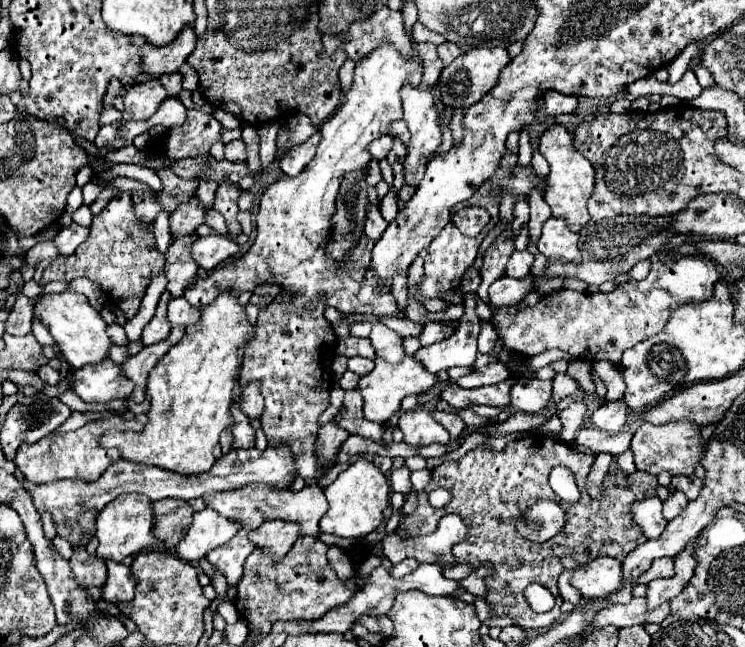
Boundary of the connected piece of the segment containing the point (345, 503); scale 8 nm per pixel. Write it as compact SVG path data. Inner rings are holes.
M359 458L345 472L337 476L333 484L325 488L325 496L329 500L329 512L321 518L321 532L335 534L339 538L363 538L373 532L385 518L383 510L389 506L389 480L385 474L369 460Z

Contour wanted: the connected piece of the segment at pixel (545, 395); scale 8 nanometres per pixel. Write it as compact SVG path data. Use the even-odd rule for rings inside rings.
M521 380L511 388L511 406L517 412L541 414L551 398L551 382L549 380Z

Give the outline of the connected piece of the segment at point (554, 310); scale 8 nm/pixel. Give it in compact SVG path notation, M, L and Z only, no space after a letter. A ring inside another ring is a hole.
M665 258L653 262L647 278L629 280L607 294L560 289L543 295L541 302L533 307L504 306L497 316L493 316L493 324L505 346L525 356L557 348L575 358L587 358L589 362L607 360L617 366L625 350L633 348L639 340L661 332L675 308L689 302L709 300L717 280L719 272L709 258Z

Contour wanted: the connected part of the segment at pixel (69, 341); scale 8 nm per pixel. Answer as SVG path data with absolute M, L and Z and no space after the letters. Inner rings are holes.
M73 290L57 294L41 294L35 300L35 316L49 330L51 338L55 340L57 348L61 350L65 362L71 368L81 368L83 364L95 364L107 358L107 350L111 346L111 340L105 334L107 324L83 294L77 294Z

